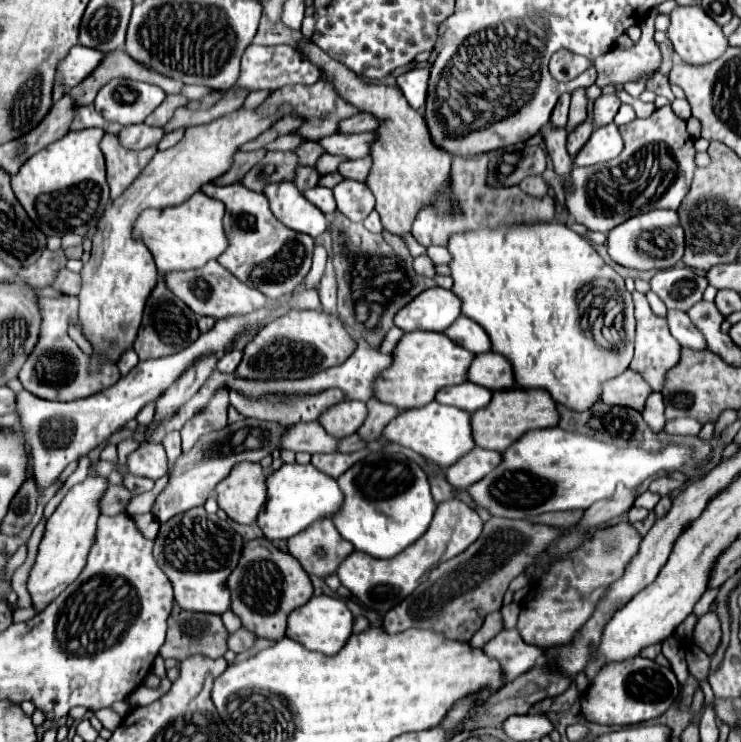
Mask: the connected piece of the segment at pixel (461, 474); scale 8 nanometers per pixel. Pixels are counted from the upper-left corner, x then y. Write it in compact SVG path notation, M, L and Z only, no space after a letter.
M476 446L470 454L462 456L456 464L446 468L446 478L454 488L468 488L470 484L488 476L502 462L502 454L492 450L482 450Z

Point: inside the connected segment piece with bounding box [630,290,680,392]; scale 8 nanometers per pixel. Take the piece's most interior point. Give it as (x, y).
(656, 351)

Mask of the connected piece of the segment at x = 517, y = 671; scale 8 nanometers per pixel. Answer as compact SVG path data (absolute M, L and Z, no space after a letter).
M516 630L500 632L490 642L486 642L482 650L486 650L486 656L496 658L500 662L504 678L502 684L508 684L510 680L518 678L522 672L528 672L544 656L542 648L526 644Z

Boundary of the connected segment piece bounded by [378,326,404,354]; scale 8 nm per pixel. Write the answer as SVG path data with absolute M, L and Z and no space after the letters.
M394 326L394 328L386 334L386 338L384 338L384 342L382 342L382 346L380 346L378 350L384 352L384 354L392 354L392 350L396 348L396 344L398 344L398 340L400 340L402 336L404 336L404 332Z

